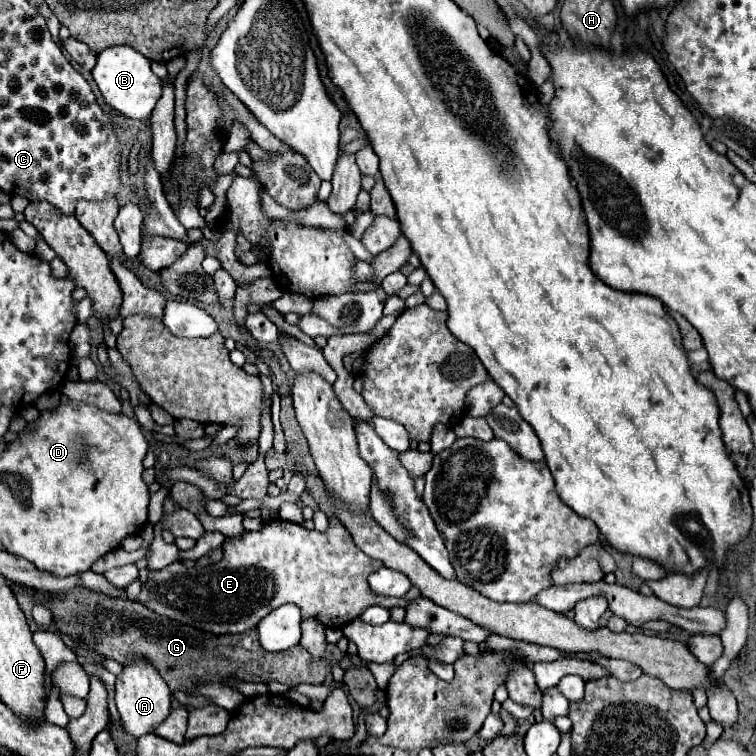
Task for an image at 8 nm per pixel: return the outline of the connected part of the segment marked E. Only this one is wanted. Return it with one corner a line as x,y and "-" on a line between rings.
329,516
329,528
325,532
307,530
301,524
287,522
287,520
267,520
263,528
257,532
243,532
241,536
231,536
223,544
223,560
219,564
211,564
207,568
185,568
181,562
173,562
163,570
149,572
149,580
143,584
139,596
135,598
141,604
147,604
153,612
159,612
171,620
179,620
185,624
201,626
201,630
213,634
237,634
249,628
255,628
259,620
265,616
267,610
275,610
287,602
293,602
301,608
303,618
315,616
321,624
331,628
343,628
351,620
359,618
367,608
381,606
381,608
407,608
411,600
405,598
389,598
379,596
369,588
367,578
377,572
383,562
373,560
363,554
355,544
351,534
345,526
335,518

